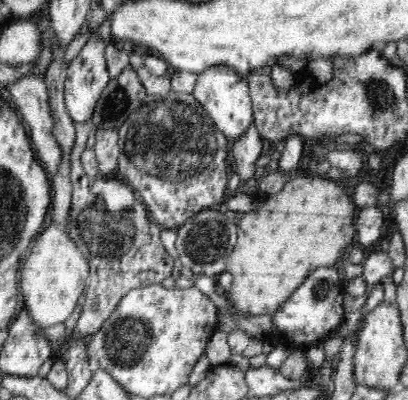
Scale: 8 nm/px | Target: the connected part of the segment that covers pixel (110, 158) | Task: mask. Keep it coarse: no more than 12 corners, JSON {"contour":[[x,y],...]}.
{"contour":[[99,128],[94,151],[102,176],[115,175],[119,130]]}

